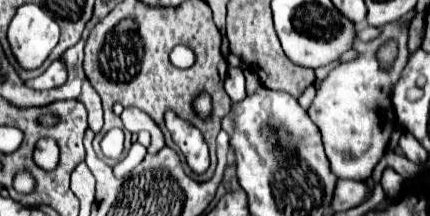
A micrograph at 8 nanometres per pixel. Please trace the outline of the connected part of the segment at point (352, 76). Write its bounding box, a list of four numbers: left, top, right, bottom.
[309,23,407,181]

